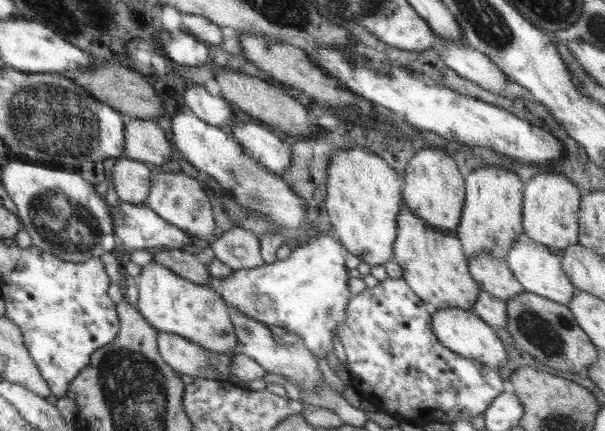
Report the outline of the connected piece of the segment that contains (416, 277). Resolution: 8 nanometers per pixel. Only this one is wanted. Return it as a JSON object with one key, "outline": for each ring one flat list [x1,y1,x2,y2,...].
{"outline":[[402,203,398,212,397,238,393,245,394,261,403,269,403,280,427,304,431,311,442,308,470,310,480,288,468,269,467,257,456,234,435,230]]}

